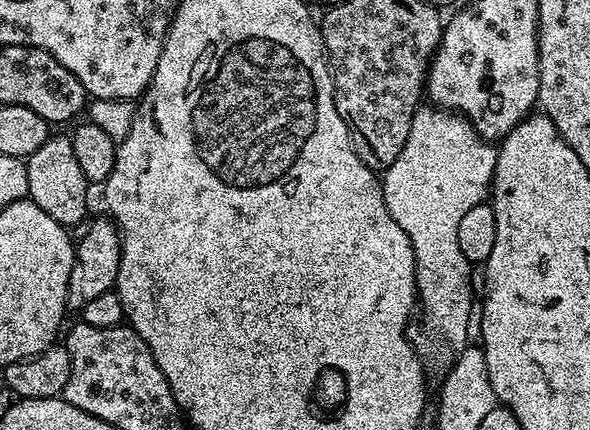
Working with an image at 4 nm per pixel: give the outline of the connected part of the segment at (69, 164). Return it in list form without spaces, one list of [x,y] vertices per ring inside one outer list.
[[[51,135],[31,157],[25,158],[25,163],[28,171],[29,200],[34,201],[36,207],[40,207],[40,211],[48,211],[48,215],[52,215],[56,223],[67,227],[78,224],[81,226],[87,220],[88,182],[84,171],[80,171],[80,162],[76,160],[76,154],[72,152],[69,136]]]

